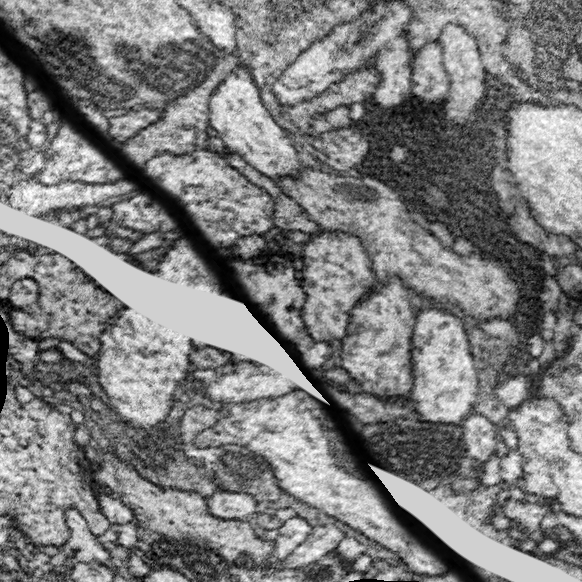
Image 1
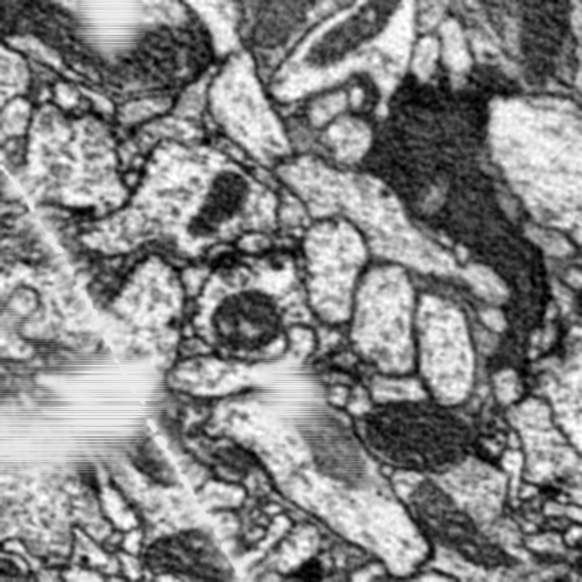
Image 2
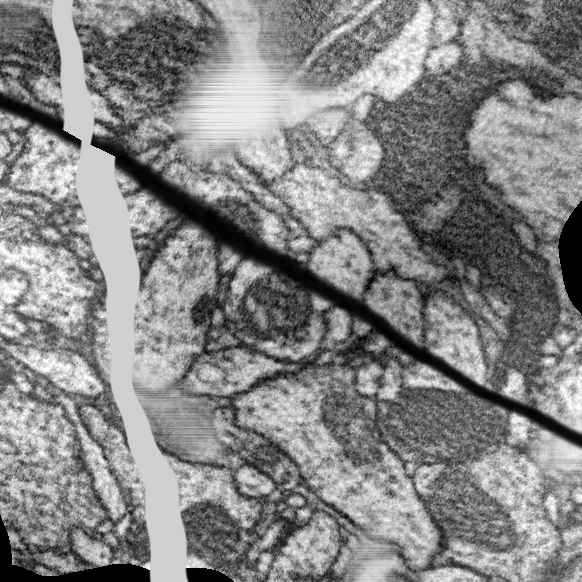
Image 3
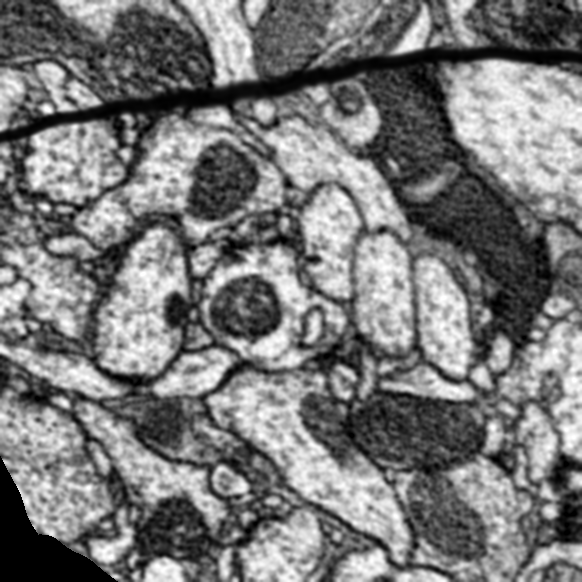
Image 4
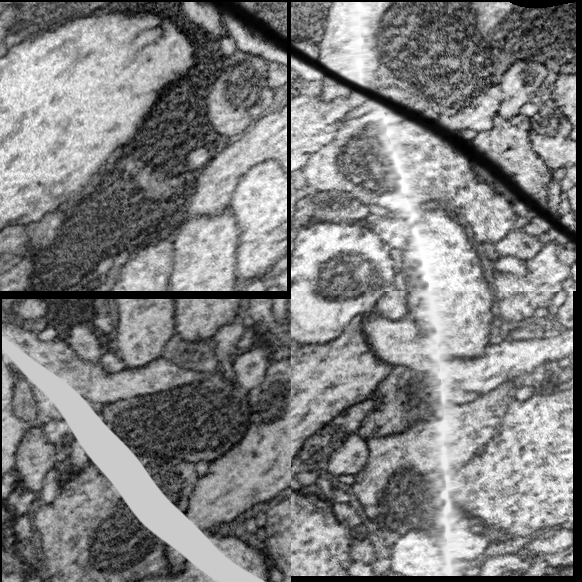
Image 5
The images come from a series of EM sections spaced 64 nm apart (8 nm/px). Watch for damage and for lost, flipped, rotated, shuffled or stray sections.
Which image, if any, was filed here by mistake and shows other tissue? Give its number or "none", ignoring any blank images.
none

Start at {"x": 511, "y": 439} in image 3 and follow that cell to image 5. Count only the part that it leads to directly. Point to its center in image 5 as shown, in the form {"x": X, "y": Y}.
{"x": 77, "y": 458}

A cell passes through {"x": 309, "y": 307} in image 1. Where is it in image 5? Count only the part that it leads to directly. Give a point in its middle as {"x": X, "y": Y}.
{"x": 264, "y": 199}

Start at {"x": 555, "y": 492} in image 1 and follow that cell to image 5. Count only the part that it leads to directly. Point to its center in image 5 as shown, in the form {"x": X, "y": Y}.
{"x": 34, "y": 457}

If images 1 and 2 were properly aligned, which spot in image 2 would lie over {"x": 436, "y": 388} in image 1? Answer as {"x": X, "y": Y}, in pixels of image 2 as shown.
{"x": 441, "y": 378}

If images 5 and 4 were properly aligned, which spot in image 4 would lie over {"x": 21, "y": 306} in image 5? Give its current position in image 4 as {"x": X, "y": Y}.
{"x": 563, "y": 299}

